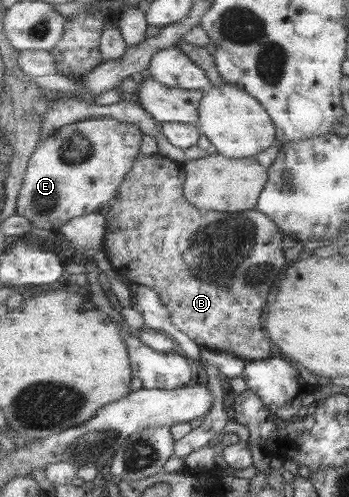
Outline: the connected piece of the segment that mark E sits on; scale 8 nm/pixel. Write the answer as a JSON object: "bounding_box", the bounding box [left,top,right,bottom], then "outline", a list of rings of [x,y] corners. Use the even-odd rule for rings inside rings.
{"bounding_box":[18,116,144,231],"outline":[[[108,116],[91,117],[57,129],[53,135],[40,140],[31,157],[19,198],[18,213],[29,219],[35,227],[56,231],[76,217],[96,213],[104,204],[114,199],[125,177],[132,171],[140,153],[144,132],[135,124]]]}

